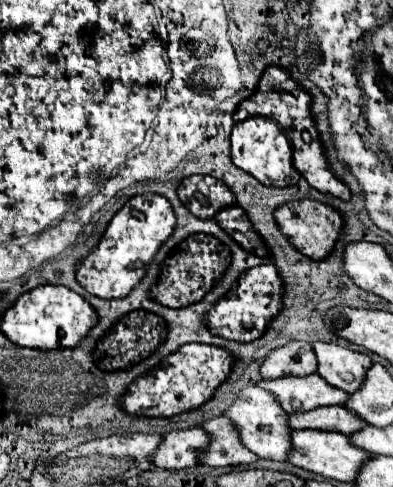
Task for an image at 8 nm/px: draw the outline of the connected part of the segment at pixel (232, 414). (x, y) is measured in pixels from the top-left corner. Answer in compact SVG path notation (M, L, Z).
M247 386L241 390L241 394L235 398L233 406L225 412L237 426L243 444L255 452L259 458L269 458L269 460L279 460L287 462L291 454L291 428L289 428L289 414L279 408L275 396L271 392L263 392L259 386Z

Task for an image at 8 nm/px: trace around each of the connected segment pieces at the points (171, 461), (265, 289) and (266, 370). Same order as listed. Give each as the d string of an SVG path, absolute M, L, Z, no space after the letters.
M199 426L191 430L173 430L165 434L153 456L153 462L155 466L169 470L199 466L199 454L209 444L209 440L211 436L207 436L207 432L203 432Z
M263 264L241 274L231 292L227 292L227 296L219 300L213 310L209 310L205 324L215 336L237 342L251 342L259 340L259 336L267 332L267 324L271 324L271 320L279 314L279 308L283 308L283 278L273 264Z
M291 342L271 352L261 364L261 376L265 380L277 380L279 376L309 376L317 372L315 350L307 342Z

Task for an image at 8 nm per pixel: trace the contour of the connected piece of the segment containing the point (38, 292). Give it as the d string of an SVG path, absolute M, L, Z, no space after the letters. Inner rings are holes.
M39 286L33 292L23 294L3 316L3 334L27 348L55 350L55 348L75 348L91 328L99 322L95 308L83 296L75 294L67 286Z

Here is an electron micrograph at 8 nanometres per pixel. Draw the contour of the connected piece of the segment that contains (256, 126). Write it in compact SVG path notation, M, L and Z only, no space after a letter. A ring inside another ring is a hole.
M253 116L247 120L241 120L233 126L231 132L231 158L233 164L245 170L247 174L255 176L265 186L287 186L299 182L299 172L295 172L293 160L293 148L287 140L287 134L275 120L265 116Z

